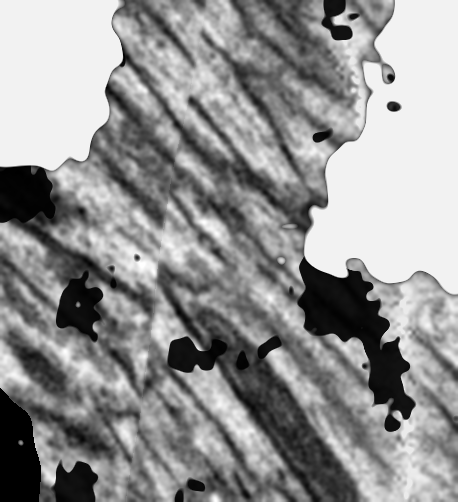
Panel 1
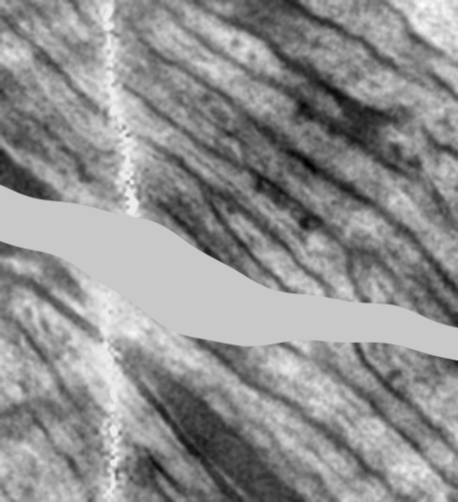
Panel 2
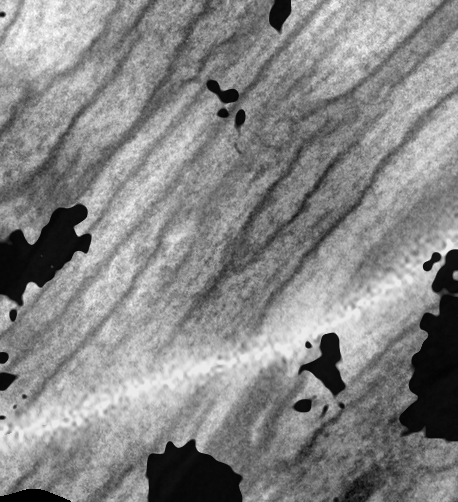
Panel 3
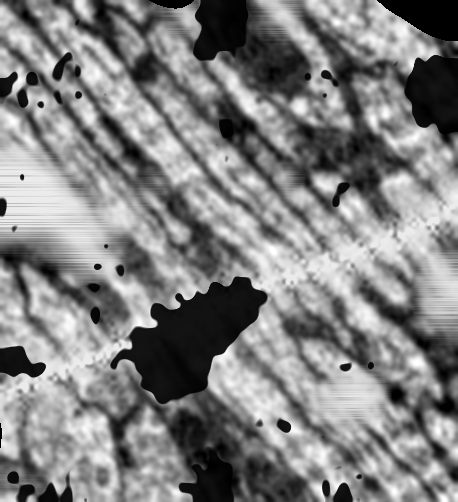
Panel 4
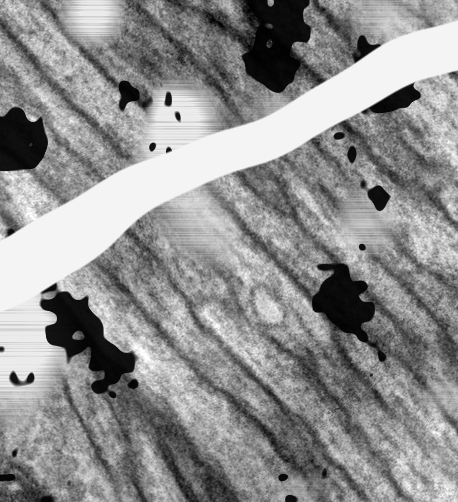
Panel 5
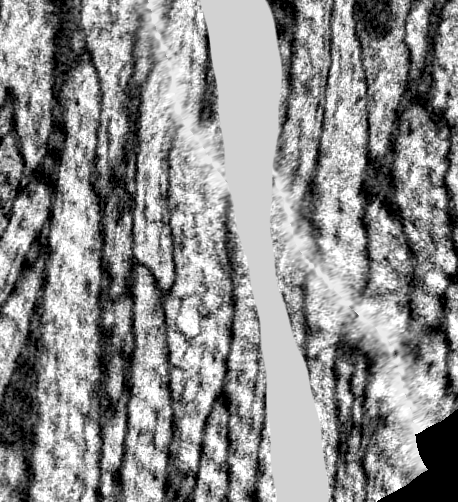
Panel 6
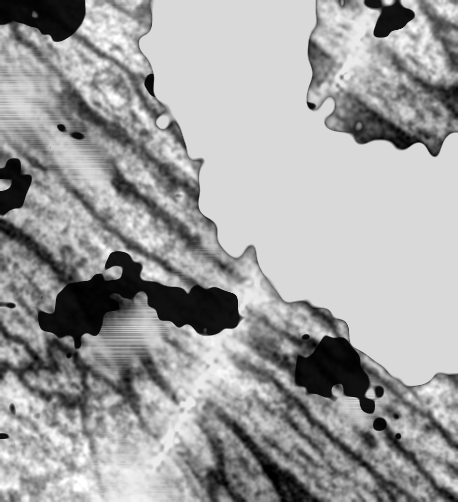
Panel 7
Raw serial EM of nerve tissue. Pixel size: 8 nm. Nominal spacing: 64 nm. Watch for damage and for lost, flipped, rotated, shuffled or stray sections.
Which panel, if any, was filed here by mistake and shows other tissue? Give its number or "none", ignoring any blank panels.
none

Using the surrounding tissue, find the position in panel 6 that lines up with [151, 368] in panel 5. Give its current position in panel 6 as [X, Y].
[71, 275]

